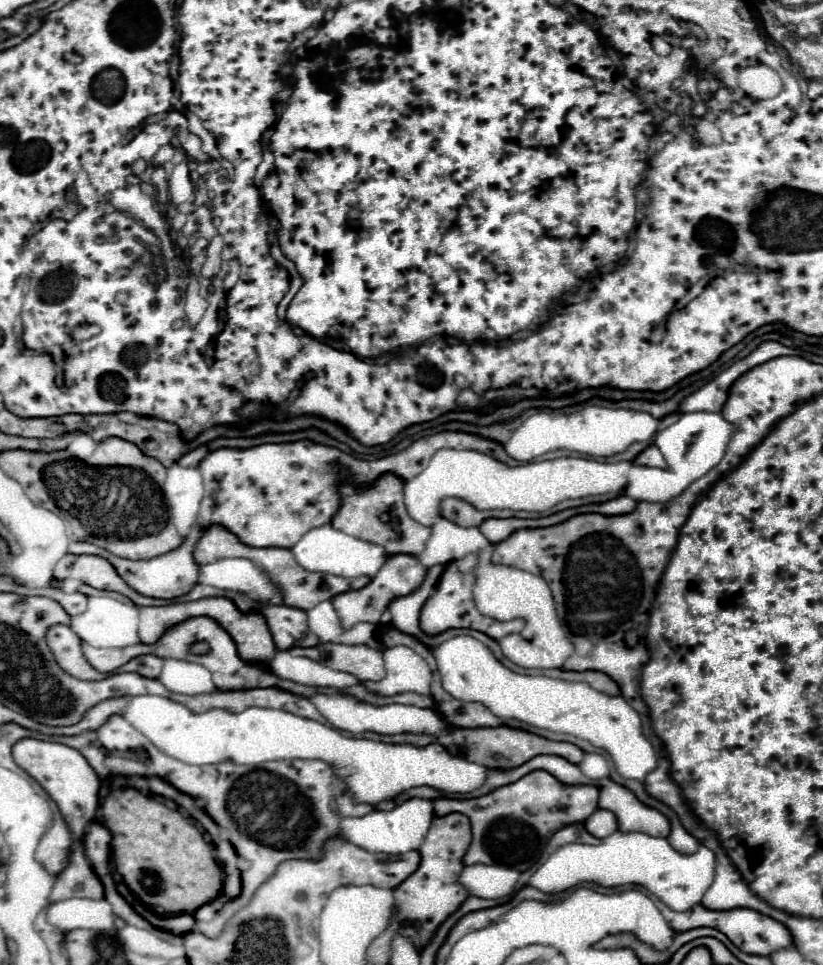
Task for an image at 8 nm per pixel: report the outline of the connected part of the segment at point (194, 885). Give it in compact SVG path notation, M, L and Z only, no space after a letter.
M111 789L101 805L101 811L105 815L105 827L113 835L113 861L119 875L127 887L151 909L157 909L163 915L195 913L199 907L215 901L221 895L223 869L215 861L213 849L205 843L203 835L179 811L171 811L159 799L145 797L135 789Z

